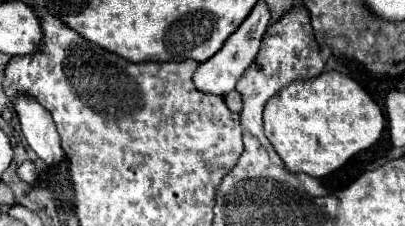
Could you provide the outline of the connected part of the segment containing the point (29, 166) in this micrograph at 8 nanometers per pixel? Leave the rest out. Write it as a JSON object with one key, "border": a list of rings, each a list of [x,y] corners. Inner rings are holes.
{"border":[[[24,160],[18,168],[18,176],[26,182],[34,182],[36,180],[36,172],[34,172],[34,162],[32,160]]]}

